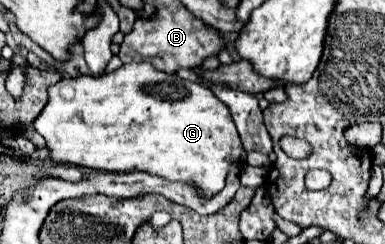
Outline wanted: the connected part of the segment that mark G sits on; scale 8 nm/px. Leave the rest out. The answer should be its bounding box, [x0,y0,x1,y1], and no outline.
[35,62,247,198]

